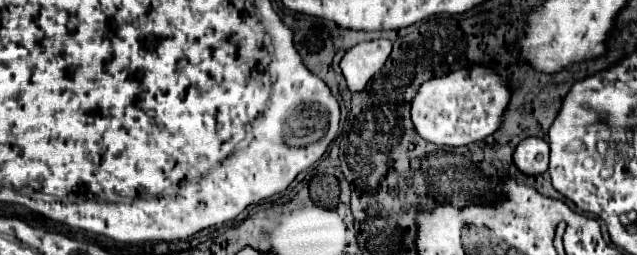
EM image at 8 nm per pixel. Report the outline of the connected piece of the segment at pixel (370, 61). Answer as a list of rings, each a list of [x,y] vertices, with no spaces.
[[[376,39],[368,43],[358,43],[340,61],[342,75],[352,93],[362,91],[366,83],[384,67],[390,57],[392,43],[388,39]]]

